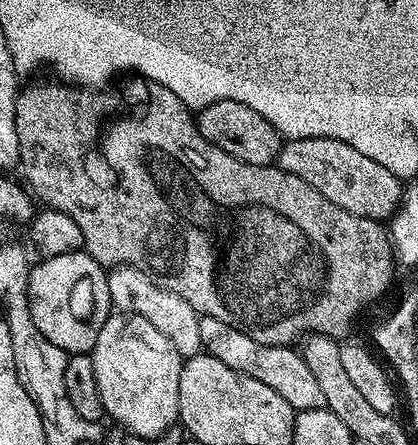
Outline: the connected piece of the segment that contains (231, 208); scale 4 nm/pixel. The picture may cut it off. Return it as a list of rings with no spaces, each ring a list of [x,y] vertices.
[[[140,76],[130,80],[134,81],[124,82],[119,89],[79,87],[69,83],[23,84],[19,88],[16,99],[16,143],[20,143],[18,160],[20,170],[22,169],[23,175],[26,176],[25,184],[29,192],[45,208],[64,211],[64,215],[69,215],[79,224],[80,231],[84,234],[85,252],[89,253],[97,265],[136,267],[160,287],[188,299],[188,303],[192,303],[194,310],[201,316],[221,319],[222,322],[228,323],[228,327],[236,327],[236,331],[244,331],[244,335],[256,339],[256,343],[293,346],[312,333],[342,339],[353,327],[358,312],[365,305],[372,304],[377,297],[384,296],[390,280],[394,277],[396,254],[387,226],[383,222],[360,218],[336,207],[331,200],[320,195],[315,187],[310,187],[303,179],[280,169],[277,164],[244,163],[228,155],[228,151],[220,151],[220,147],[208,143],[208,139],[200,135],[195,114],[186,108],[179,97],[172,95],[168,87]]]

